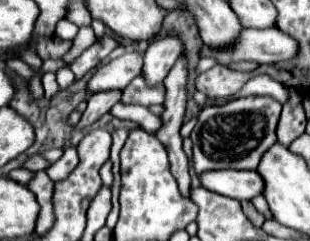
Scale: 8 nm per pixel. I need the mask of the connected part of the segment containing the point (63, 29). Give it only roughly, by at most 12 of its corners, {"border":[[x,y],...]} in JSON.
{"border":[[67,19],[57,23],[55,35],[59,39],[73,39],[77,35],[77,25]]}

